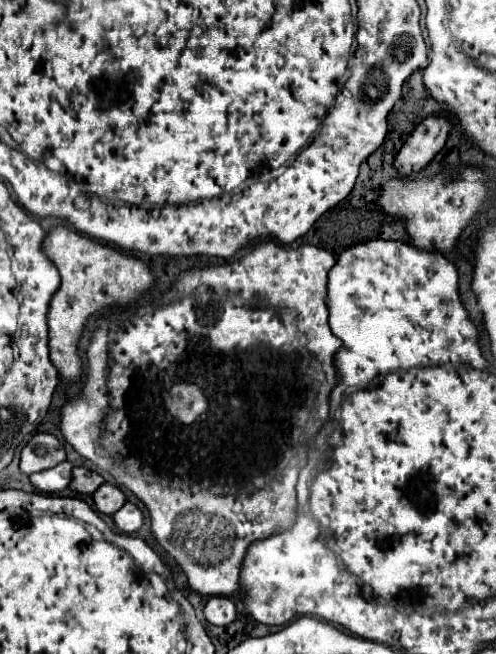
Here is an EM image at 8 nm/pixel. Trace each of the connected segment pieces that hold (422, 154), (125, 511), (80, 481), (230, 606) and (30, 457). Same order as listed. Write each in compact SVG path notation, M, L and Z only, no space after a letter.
M443 116L425 118L397 152L393 160L395 172L399 176L411 176L421 172L445 146L449 128L451 126Z
M125 502L123 508L113 514L113 522L121 532L135 532L143 524L143 514L135 504Z
M73 468L73 480L69 484L69 488L73 492L79 492L79 494L93 494L99 486L103 484L103 478L93 472L93 470L87 470L87 468Z
M213 596L205 604L205 618L215 626L227 626L235 620L235 616L237 616L235 604L225 596Z
M37 432L23 446L19 468L25 474L33 474L45 468L53 468L63 460L65 460L65 450L61 442L53 434Z

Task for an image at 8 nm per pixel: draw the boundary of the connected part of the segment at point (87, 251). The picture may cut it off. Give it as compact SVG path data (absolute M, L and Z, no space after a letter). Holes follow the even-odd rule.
M57 226L47 234L45 252L61 274L61 286L53 295L47 314L50 360L65 382L75 382L83 366L77 342L89 318L99 310L133 302L141 292L153 286L153 274L141 260L101 246L65 226ZM73 352L77 352L77 356Z

